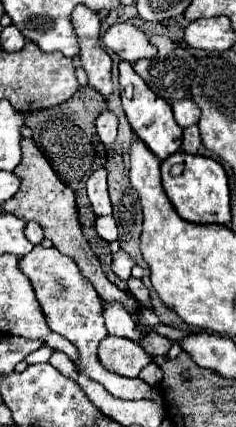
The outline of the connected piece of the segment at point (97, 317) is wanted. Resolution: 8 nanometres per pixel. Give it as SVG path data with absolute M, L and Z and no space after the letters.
M35 245L29 255L21 257L19 267L33 283L35 295L37 295L41 307L43 307L49 329L63 335L73 345L77 345L77 349L79 349L77 369L83 375L105 385L105 389L113 397L119 397L119 399L149 399L149 401L155 401L155 403L163 403L163 395L157 387L151 387L141 379L129 379L129 377L121 377L117 373L111 373L99 363L97 347L99 347L101 339L105 339L109 335L105 331L105 321L101 319L101 299L99 299L97 291L93 289L93 285L81 275L79 267L71 261L71 257L59 253L55 247L47 249L43 245Z

